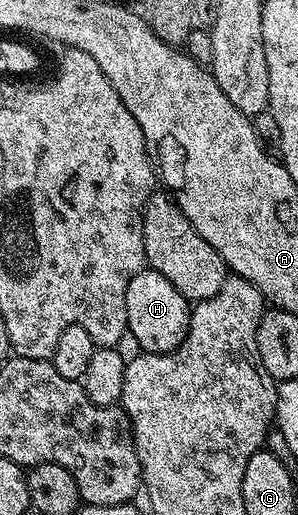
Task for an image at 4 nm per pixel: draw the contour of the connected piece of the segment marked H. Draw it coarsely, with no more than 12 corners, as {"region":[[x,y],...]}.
{"region":[[150,269],[125,293],[127,330],[152,355],[175,351],[192,304]]}

